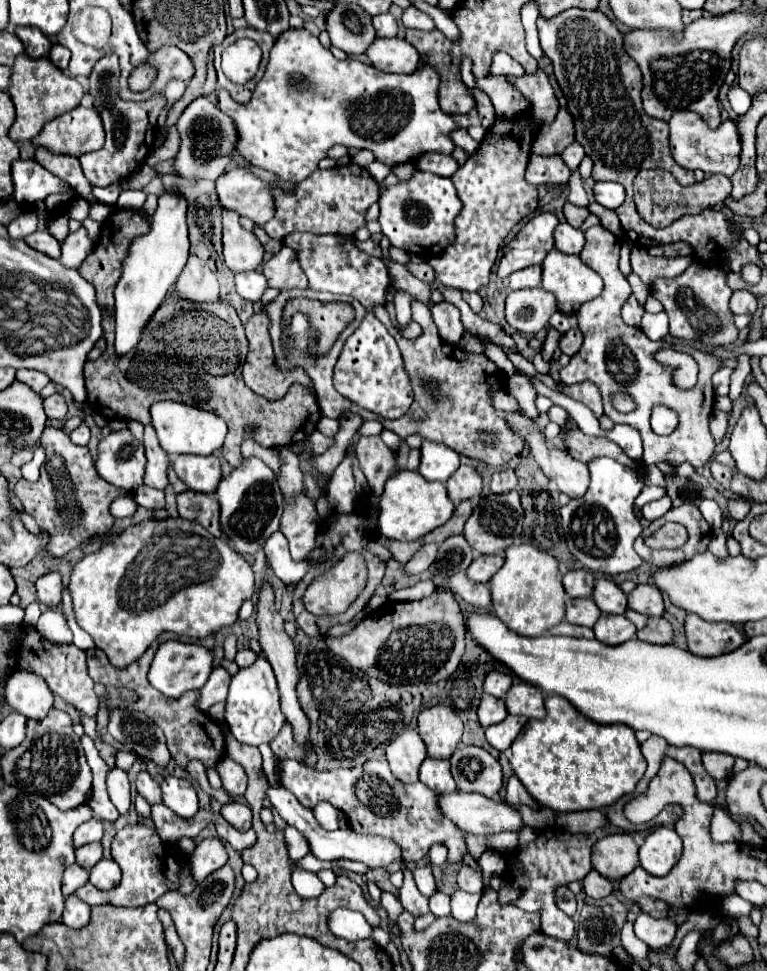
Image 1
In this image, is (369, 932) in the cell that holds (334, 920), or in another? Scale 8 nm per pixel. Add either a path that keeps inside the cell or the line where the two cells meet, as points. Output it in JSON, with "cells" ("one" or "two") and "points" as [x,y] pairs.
{"cells":"one","points":[[352,925]]}

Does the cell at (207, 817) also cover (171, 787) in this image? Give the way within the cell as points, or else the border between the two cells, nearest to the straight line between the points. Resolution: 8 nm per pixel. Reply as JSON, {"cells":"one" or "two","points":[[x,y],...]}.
{"cells":"two","points":[[163,803],[173,813],[185,819],[192,818],[199,809]]}

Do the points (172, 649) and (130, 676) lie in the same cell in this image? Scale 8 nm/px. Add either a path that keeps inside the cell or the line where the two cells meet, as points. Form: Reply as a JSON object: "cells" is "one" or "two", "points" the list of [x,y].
{"cells":"two","points":[[180,639],[161,642],[148,672],[150,684],[164,694],[164,696],[171,698]]}

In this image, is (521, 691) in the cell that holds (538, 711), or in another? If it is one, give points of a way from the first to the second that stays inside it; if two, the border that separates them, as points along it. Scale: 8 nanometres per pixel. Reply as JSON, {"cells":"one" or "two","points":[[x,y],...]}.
{"cells":"one","points":[[525,712]]}

